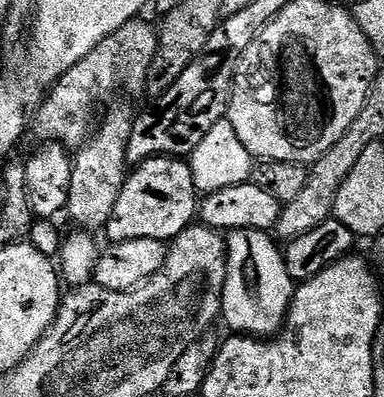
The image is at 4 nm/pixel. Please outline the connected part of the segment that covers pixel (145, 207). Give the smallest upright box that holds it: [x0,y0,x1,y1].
[104,155,200,243]

